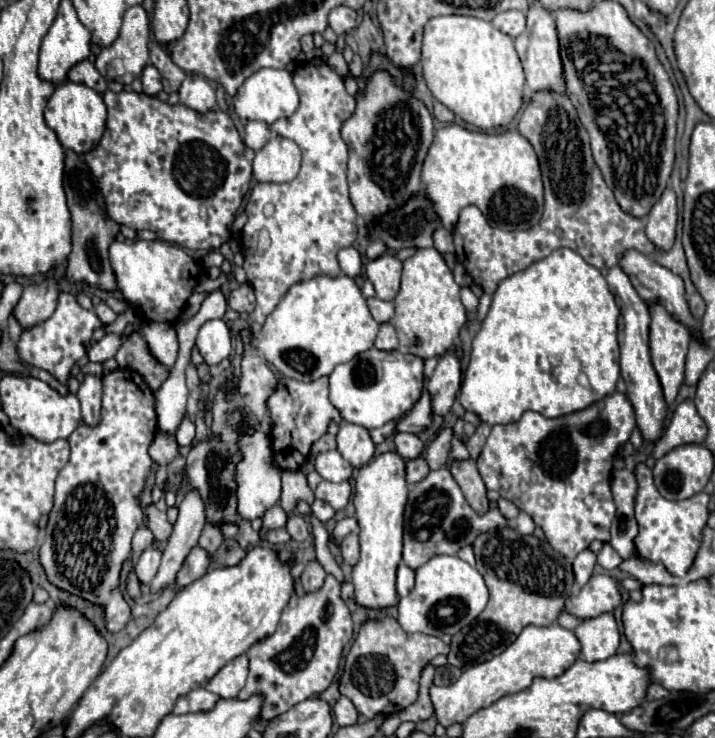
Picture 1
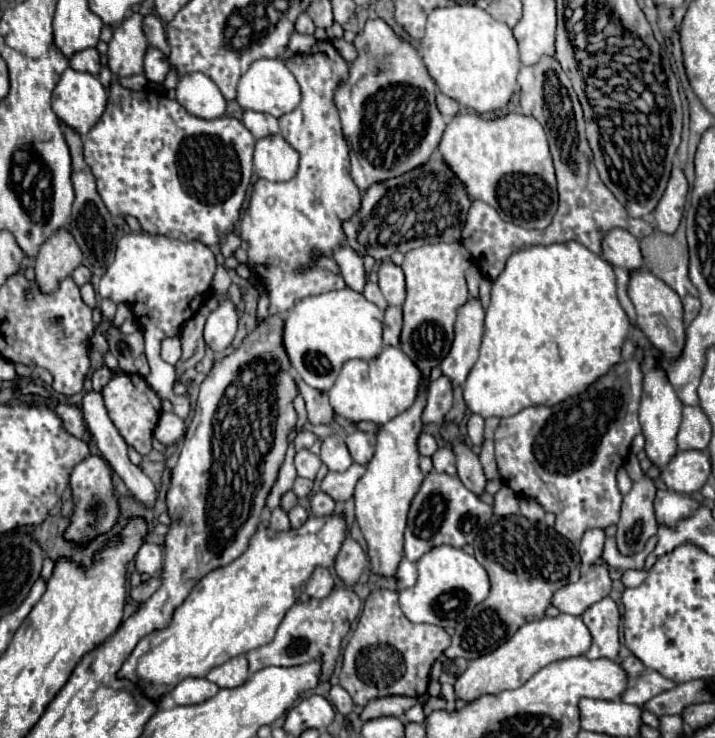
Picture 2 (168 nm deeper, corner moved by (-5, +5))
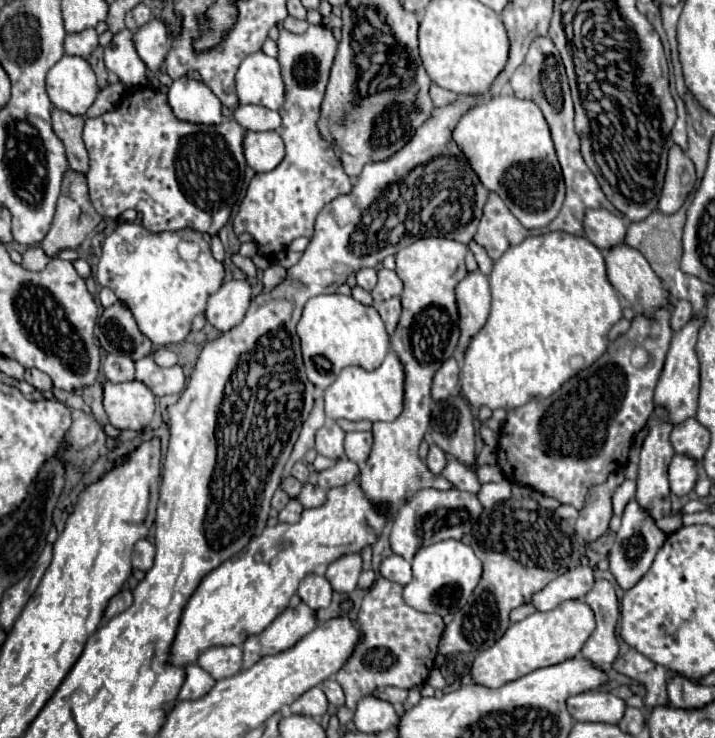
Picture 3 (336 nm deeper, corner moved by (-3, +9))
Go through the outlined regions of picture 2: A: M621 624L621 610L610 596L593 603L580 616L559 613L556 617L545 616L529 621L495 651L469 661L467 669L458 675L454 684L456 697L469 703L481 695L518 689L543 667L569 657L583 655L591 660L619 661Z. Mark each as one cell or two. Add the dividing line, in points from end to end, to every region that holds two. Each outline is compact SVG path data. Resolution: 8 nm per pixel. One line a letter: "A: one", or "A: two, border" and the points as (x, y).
A: two, border (580, 616), (592, 637), (591, 644), (584, 655)

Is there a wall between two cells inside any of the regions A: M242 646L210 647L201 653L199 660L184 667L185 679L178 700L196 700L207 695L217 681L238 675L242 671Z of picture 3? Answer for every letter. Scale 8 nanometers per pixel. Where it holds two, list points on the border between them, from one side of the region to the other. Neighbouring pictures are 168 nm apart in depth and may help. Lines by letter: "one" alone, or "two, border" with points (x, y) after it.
A: two, border (195, 663), (206, 671), (216, 681)

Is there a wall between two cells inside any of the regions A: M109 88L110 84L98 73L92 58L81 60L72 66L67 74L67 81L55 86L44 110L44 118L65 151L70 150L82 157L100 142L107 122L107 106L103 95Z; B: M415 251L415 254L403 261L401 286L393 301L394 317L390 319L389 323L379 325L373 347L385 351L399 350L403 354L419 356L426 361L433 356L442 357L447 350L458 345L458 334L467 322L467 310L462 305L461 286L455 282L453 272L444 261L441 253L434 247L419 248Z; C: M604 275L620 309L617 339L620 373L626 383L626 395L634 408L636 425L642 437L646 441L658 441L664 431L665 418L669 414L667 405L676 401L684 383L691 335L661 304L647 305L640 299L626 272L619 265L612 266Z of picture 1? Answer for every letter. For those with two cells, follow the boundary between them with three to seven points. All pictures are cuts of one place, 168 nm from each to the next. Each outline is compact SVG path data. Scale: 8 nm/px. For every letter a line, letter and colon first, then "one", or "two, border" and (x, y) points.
A: two, border (67, 80), (69, 79), (75, 83), (85, 83), (102, 95)
B: two, border (388, 323), (395, 330), (398, 340), (397, 349)
C: two, border (649, 305), (648, 347), (650, 360), (659, 379), (666, 405)

